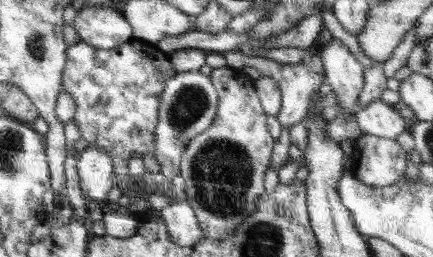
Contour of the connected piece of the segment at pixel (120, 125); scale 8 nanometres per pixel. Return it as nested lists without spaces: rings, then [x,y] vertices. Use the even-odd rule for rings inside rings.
[[[82,40],[67,46],[67,59],[62,73],[62,88],[75,100],[76,110],[73,119],[81,132],[81,137],[90,147],[104,149],[113,160],[114,176],[123,195],[132,190],[128,160],[132,154],[144,158],[152,152],[155,155],[154,130],[158,120],[158,95],[164,85],[177,71],[169,61],[170,56],[163,53],[156,44],[144,40],[131,40],[119,47],[104,50],[96,48]]]

